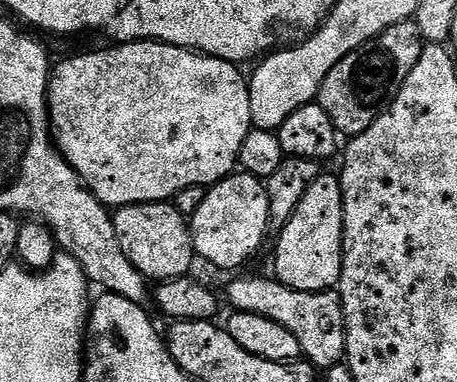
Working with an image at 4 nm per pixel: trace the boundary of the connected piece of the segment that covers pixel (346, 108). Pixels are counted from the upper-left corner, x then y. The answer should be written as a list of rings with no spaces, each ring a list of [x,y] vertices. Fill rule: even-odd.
[[[405,20],[360,46],[348,54],[348,58],[340,58],[340,62],[328,70],[328,78],[324,78],[316,101],[324,114],[332,118],[334,129],[346,138],[368,130],[368,126],[372,126],[372,122],[376,122],[376,118],[394,101],[408,74],[412,74],[412,66],[420,62],[423,47],[420,26],[416,26],[413,20]]]

